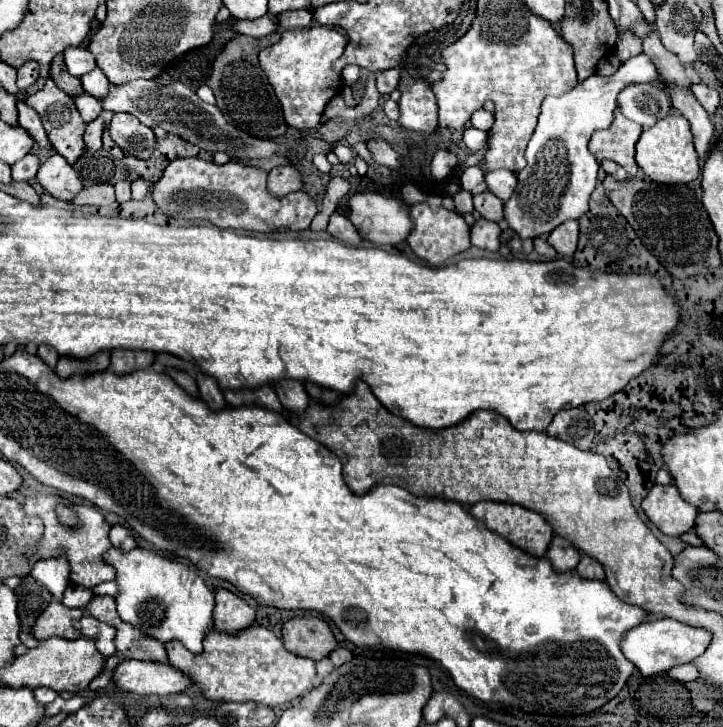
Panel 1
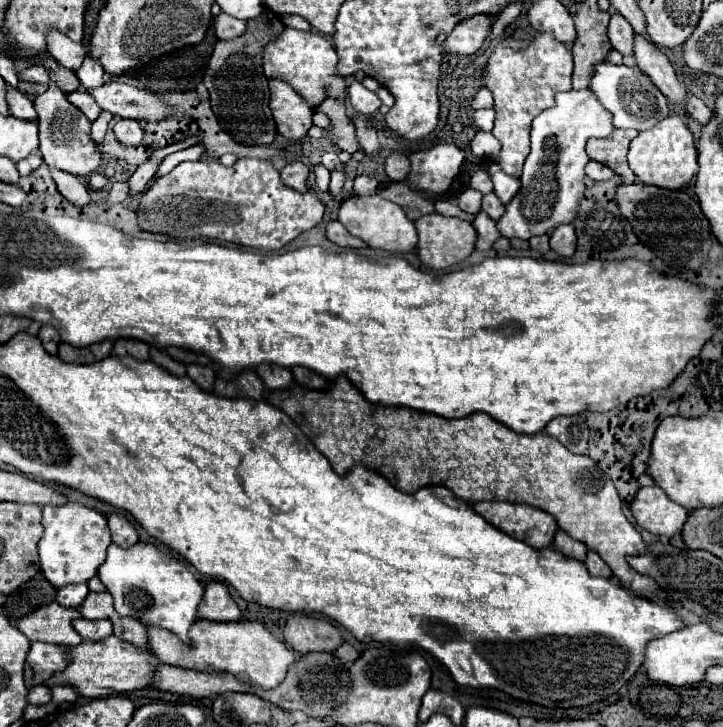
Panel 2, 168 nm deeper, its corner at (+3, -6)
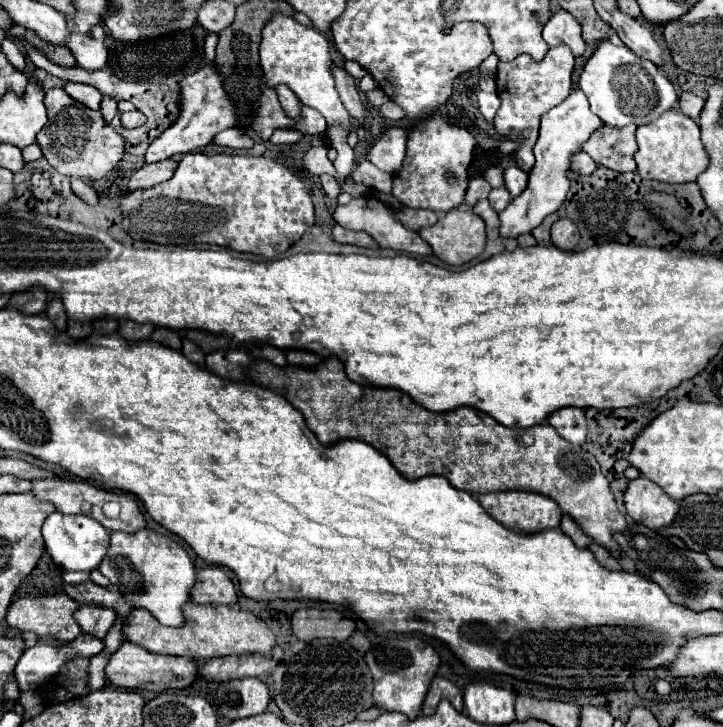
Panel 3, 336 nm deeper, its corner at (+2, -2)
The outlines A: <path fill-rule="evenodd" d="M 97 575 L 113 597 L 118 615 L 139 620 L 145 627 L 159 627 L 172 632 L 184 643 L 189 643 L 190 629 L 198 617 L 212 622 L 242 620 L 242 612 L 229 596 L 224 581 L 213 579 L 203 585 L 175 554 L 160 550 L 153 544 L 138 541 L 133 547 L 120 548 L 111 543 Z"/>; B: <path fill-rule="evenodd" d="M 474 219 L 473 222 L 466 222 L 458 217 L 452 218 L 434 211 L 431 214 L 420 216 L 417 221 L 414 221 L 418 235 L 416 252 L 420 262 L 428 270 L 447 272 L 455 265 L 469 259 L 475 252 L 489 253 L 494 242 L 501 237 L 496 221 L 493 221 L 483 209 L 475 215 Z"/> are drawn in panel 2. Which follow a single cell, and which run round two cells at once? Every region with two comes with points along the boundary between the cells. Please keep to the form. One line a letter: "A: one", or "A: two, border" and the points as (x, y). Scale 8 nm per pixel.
A: two, border (204, 585), (202, 597), (197, 607), (198, 616)
B: two, border (472, 222), (476, 231), (475, 251)

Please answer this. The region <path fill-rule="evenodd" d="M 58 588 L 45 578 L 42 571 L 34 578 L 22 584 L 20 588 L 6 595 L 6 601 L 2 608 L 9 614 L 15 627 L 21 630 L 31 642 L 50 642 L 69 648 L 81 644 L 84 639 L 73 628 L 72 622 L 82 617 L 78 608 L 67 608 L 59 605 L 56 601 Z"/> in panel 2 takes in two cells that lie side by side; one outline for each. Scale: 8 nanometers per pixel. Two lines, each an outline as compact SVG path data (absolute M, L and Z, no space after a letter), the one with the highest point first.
M40 571L20 588L6 595L2 608L9 614L10 620L14 620L56 601L57 591L58 588L54 588Z
M54 601L12 622L31 642L50 642L69 649L84 641L72 625L80 617L78 608L63 607Z

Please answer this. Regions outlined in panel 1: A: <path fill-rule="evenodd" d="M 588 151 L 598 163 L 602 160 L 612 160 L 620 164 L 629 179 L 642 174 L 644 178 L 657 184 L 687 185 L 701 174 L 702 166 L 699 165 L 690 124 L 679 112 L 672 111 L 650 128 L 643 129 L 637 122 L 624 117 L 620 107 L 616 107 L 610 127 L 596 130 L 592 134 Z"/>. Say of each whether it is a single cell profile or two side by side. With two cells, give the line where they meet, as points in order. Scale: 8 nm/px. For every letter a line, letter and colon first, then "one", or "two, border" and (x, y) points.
A: two, border (643, 129), (634, 146), (634, 159), (641, 173)

